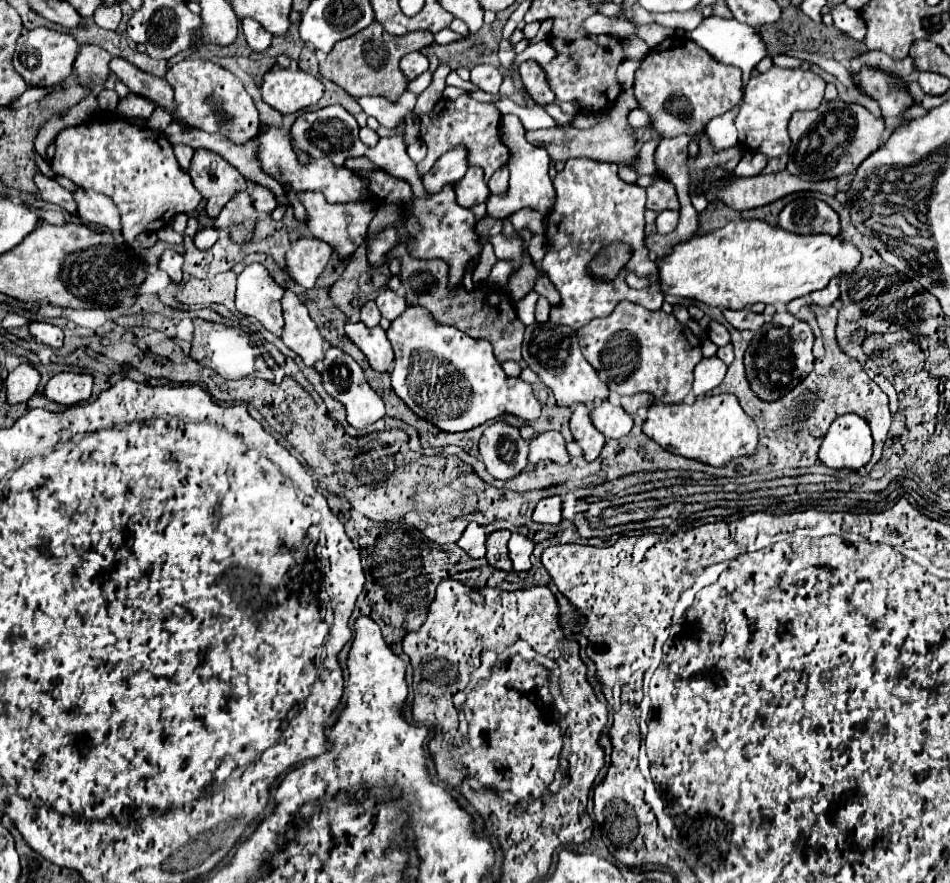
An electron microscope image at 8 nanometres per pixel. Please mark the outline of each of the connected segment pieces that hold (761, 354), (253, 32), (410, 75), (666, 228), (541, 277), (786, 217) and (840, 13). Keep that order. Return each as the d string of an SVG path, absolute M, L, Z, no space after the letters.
M787 311L775 313L771 323L763 325L755 333L753 341L745 351L745 371L753 391L761 399L773 401L785 395L785 391L793 389L793 383L797 383L797 379L803 379L813 369L815 357L811 353L811 347L813 347L813 333L807 323L799 321Z
M245 17L243 21L243 33L245 33L245 39L247 39L247 43L249 43L249 47L253 49L253 51L265 51L269 45L271 45L271 33L269 31L265 31L263 27L261 27L261 23L257 23L255 19L251 19L251 17Z
M413 51L413 53L407 53L403 59L401 59L401 71L405 73L405 77L411 81L415 77L419 77L423 71L427 71L429 67L429 61L427 57L421 53L421 51Z
M661 211L661 213L659 213L659 217L657 217L657 221L655 221L655 225L657 225L657 233L659 233L659 235L665 235L665 233L673 231L678 224L678 220L678 211Z
M539 269L539 275L537 275L537 279L535 279L535 291L537 291L539 295L547 297L549 303L559 303L559 295L557 295L553 283L547 279L545 273L541 273L541 269Z
M797 197L779 213L779 227L791 233L839 235L839 215L821 199Z
M837 5L833 11L833 23L839 31L845 31L849 37L861 41L861 35L865 35L865 25L861 23L861 15L859 11L847 9L845 5Z

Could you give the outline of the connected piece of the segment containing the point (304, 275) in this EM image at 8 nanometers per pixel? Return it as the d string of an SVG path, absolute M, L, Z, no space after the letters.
M303 237L289 249L287 271L299 285L313 289L315 279L321 275L331 255L333 247L329 243L315 237Z

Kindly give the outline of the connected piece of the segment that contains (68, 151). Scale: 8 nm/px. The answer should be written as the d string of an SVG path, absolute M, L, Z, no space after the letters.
M107 117L59 131L55 139L55 157L51 161L51 169L57 175L69 177L77 185L111 197L121 213L121 231L125 243L131 243L139 233L159 231L161 227L169 225L177 213L193 213L203 201L203 195L193 187L193 179L179 167L173 145L167 141L167 137L149 127L133 125L127 119Z

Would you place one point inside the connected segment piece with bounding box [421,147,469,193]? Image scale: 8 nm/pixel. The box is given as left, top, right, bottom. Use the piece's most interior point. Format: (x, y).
(451, 167)

